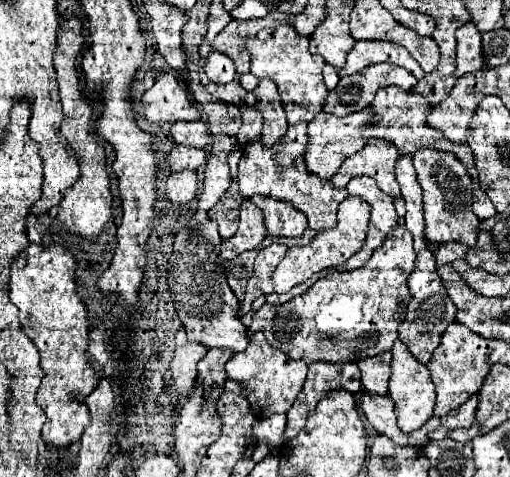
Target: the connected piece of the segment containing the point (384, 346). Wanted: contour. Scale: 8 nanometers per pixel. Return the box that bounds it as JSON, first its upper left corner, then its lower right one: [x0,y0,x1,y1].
[249,225,415,365]

